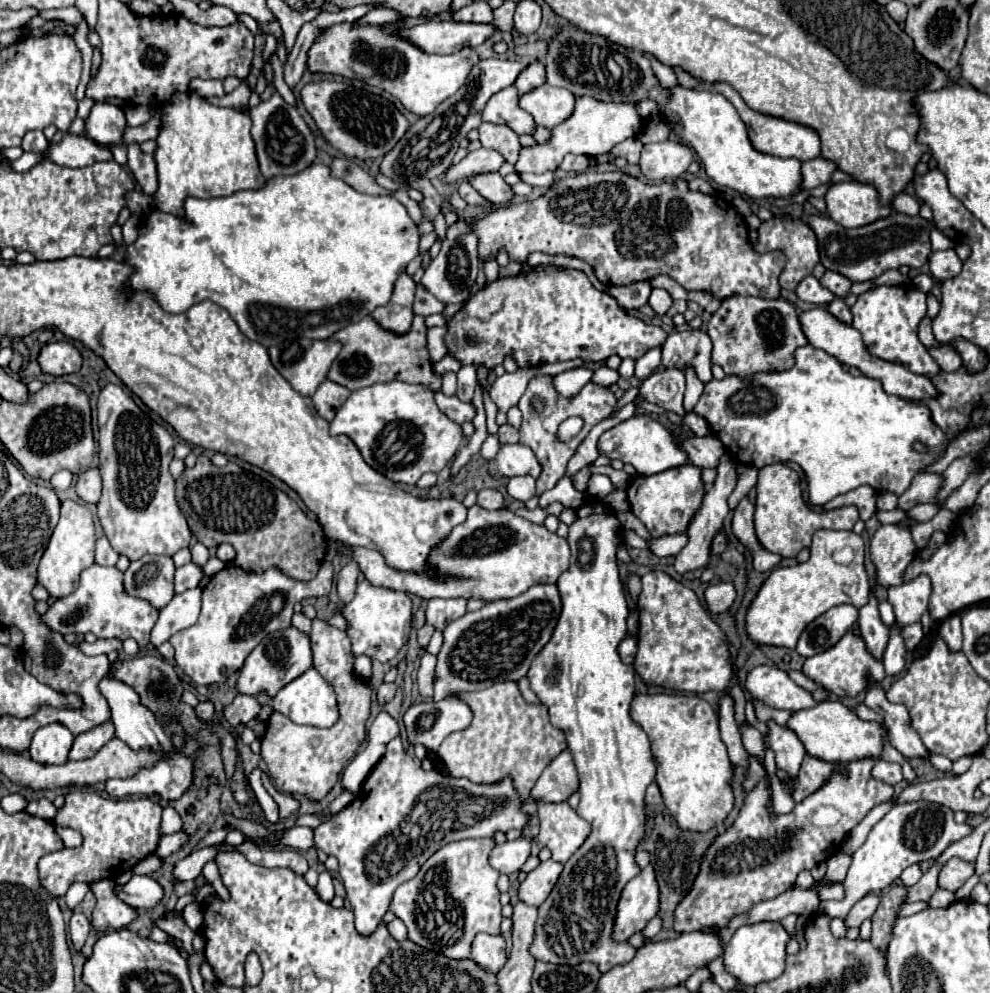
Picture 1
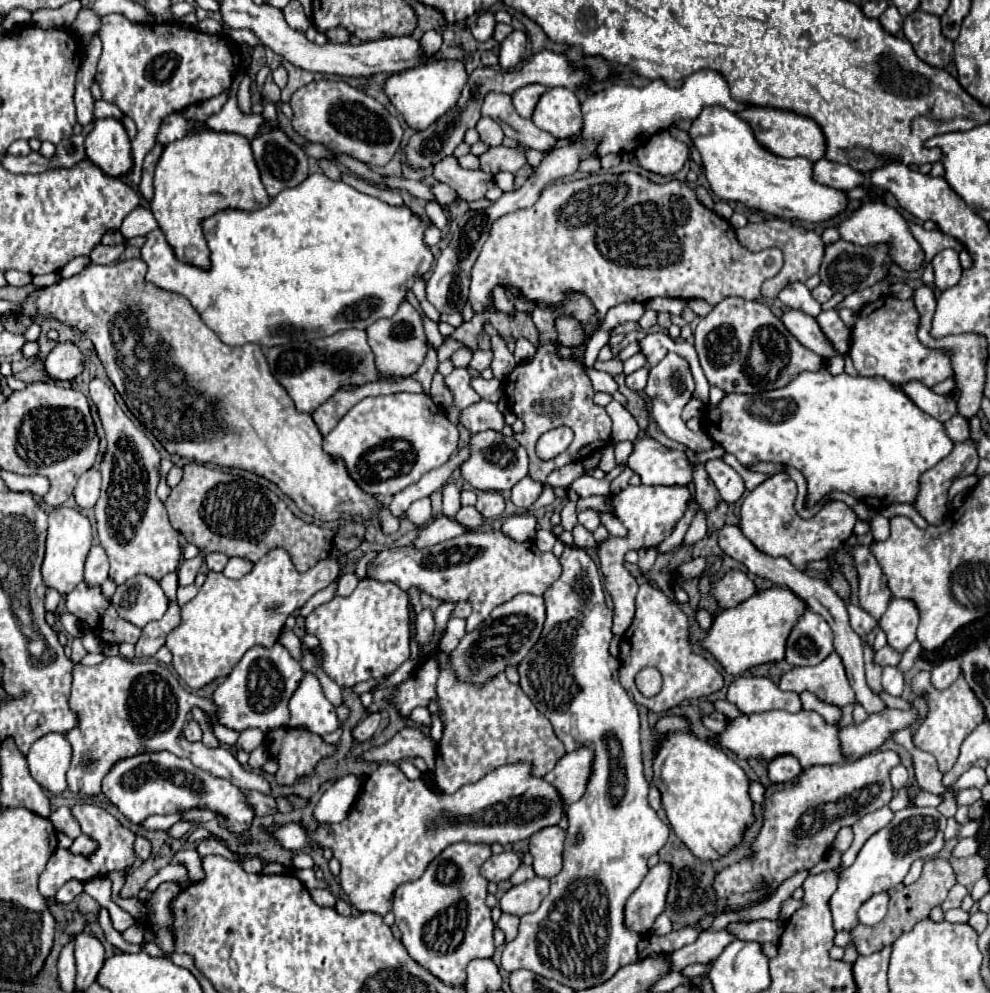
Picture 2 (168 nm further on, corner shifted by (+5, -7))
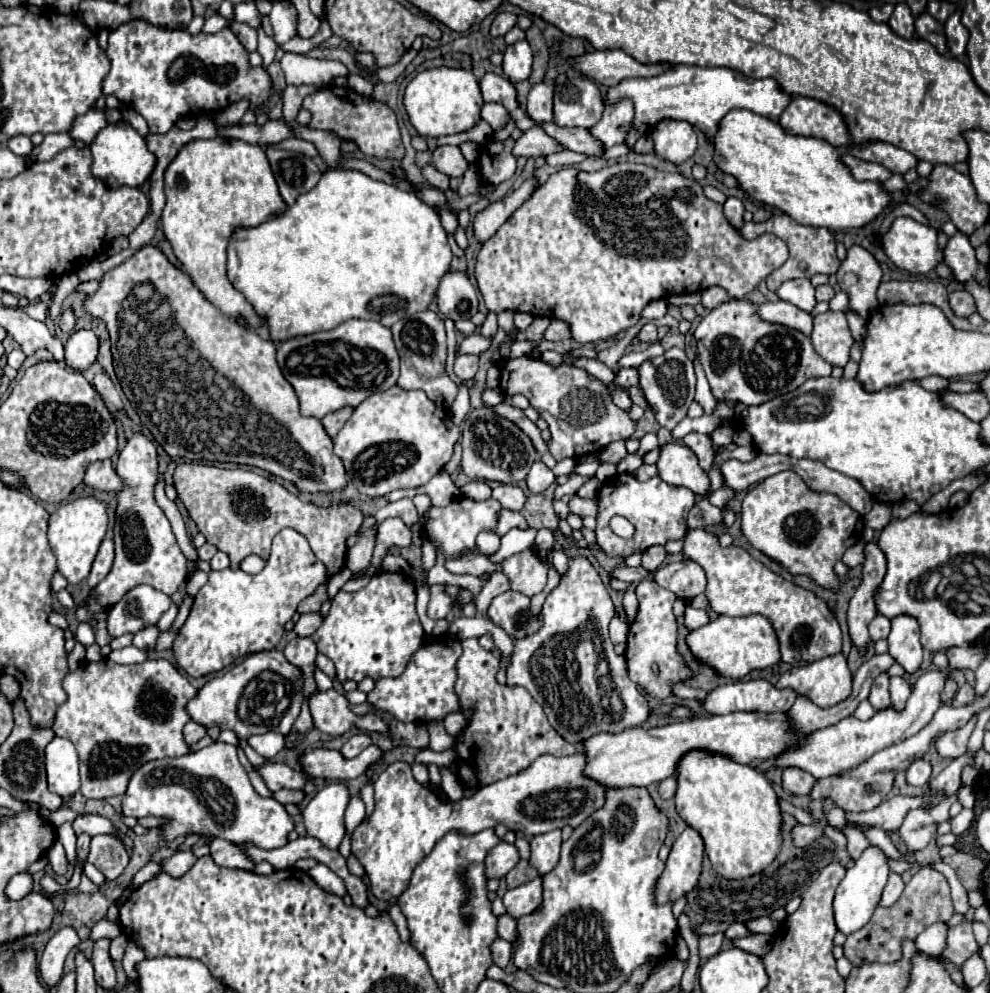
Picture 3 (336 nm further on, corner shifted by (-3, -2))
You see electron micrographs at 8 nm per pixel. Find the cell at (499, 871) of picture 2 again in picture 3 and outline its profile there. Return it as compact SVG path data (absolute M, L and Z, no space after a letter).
M500 842L496 844L484 860L486 866L486 878L504 878L516 864L518 864L520 856L514 844L508 842Z

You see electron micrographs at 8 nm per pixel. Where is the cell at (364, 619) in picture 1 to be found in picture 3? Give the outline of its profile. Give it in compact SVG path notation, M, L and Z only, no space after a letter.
M382 570L356 592L340 590L334 596L330 614L312 634L312 640L318 646L318 652L334 662L336 678L340 682L360 682L366 676L372 680L400 676L424 640L424 630L416 614L414 582L400 572Z

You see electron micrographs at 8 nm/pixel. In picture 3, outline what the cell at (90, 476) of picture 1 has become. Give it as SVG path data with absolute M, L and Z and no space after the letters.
M98 460L92 462L86 470L84 476L84 484L92 486L94 490L122 490L124 482L122 478L114 472L114 466L110 460Z

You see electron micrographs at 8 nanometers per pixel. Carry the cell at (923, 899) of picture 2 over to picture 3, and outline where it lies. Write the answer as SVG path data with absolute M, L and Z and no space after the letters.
M922 866L906 884L902 896L896 900L892 908L878 906L872 920L862 930L848 936L848 940L842 946L844 956L850 960L852 966L864 966L864 962L898 962L902 958L904 940L916 940L916 936L924 932L930 924L948 922L950 918L952 900L946 878L930 866Z

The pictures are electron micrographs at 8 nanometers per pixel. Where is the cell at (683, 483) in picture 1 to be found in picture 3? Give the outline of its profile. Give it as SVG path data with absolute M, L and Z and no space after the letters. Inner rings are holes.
M616 474L608 482L604 482L598 492L598 516L596 516L598 544L602 552L606 552L608 556L624 558L634 552L644 552L646 548L654 544L666 544L668 540L680 540L684 538L688 530L686 516L690 508L694 506L694 502L696 502L696 494L692 494L692 490L684 486L666 484L658 474L646 482L640 482L638 478L634 478L634 474ZM614 514L628 518L634 524L636 534L630 540L624 540L611 532L608 524Z

